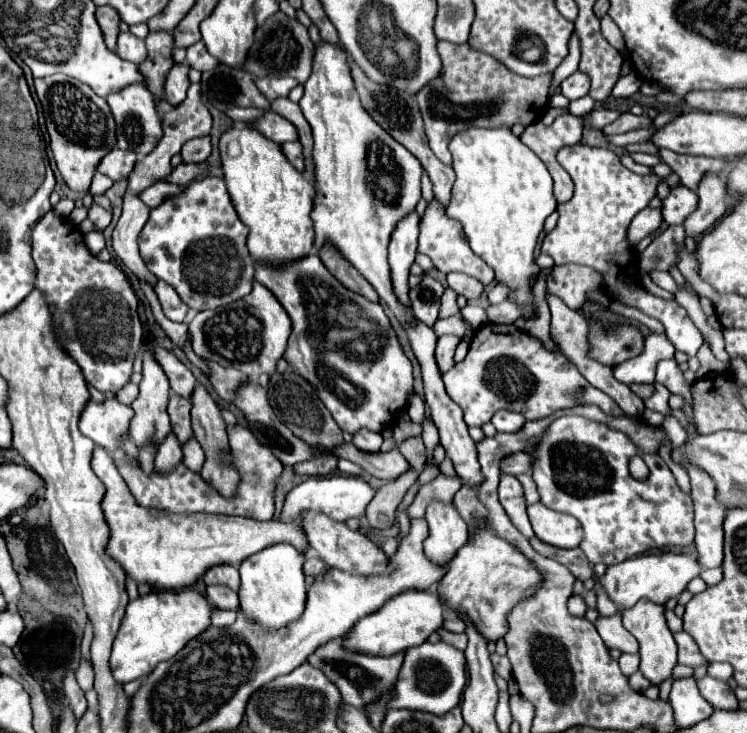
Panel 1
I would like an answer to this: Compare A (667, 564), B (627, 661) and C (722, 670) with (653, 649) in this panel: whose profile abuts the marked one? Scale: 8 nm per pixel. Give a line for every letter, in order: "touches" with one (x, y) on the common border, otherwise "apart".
A: touches (647, 600)
B: touches (639, 661)
C: apart

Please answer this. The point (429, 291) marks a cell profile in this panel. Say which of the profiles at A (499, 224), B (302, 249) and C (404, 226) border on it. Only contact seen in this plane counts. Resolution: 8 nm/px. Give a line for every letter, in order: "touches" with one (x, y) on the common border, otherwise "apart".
A: apart
B: apart
C: touches (409, 299)

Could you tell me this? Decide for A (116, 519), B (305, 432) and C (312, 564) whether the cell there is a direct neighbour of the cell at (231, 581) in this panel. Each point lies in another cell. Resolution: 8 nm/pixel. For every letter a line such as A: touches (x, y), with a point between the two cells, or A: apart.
A: touches (220, 564)
B: apart
C: apart

